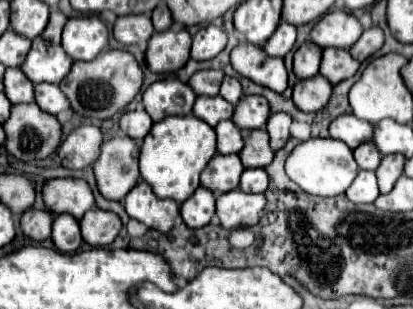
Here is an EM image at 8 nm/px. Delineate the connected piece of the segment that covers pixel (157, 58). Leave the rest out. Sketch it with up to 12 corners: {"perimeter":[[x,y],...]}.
{"perimeter":[[188,30],[156,32],[146,66],[172,74],[190,58]]}

